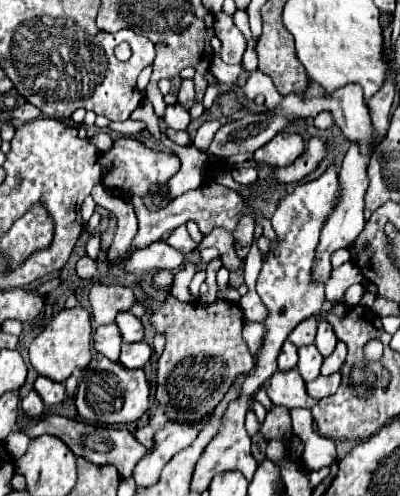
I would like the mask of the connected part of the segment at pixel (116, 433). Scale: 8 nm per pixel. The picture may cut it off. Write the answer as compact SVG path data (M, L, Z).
M47 416L47 418L39 420L37 424L25 428L23 432L29 436L53 434L53 436L61 438L75 452L75 456L83 456L99 466L113 464L123 478L131 478L135 464L147 454L147 448L143 444L139 444L135 434L129 432L127 428L99 428L99 426L83 424L83 422L77 422L73 418L65 418L65 416Z

